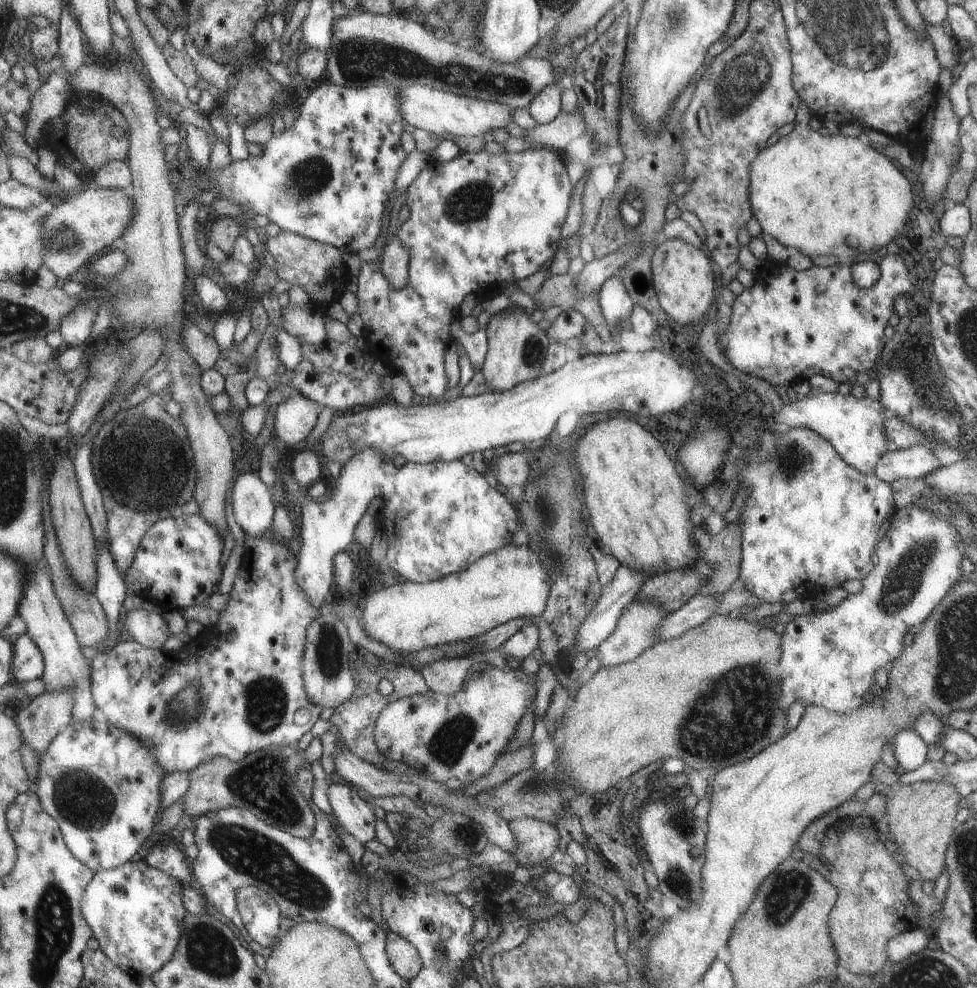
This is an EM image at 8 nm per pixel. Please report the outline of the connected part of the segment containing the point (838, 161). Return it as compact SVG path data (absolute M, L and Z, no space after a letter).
M802 100L799 102L799 106L801 106L801 110L797 110L797 122L795 122L793 130L789 134L780 137L775 144L771 144L769 147L765 146L765 149L761 150L760 154L757 154L756 159L751 163L748 201L751 204L751 208L753 208L753 212L755 212L755 218L761 227L761 231L775 239L783 247L791 247L809 258L813 255L836 256L840 261L844 261L850 257L857 257L861 253L885 247L885 244L891 238L895 238L905 228L905 224L909 220L909 212L911 212L911 206L913 206L913 194L909 190L909 182L889 162L889 158L879 154L879 152L875 152L873 148L861 144L857 138L845 137L841 136L841 134L821 136L819 132L815 131L813 116Z

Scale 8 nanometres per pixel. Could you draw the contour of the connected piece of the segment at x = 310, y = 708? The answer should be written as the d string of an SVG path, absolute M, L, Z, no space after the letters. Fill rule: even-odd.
M271 531L265 532L265 534L249 536L245 535L245 542L243 542L243 554L241 557L241 564L239 570L237 570L237 576L233 580L233 586L231 590L226 594L227 608L221 610L219 613L219 619L215 622L214 626L205 627L199 636L190 640L189 644L181 647L178 651L166 651L162 647L159 649L148 648L138 645L134 642L118 643L116 647L113 647L109 652L99 653L92 662L92 678L93 678L93 695L95 696L96 706L104 713L105 717L113 726L125 730L127 734L131 734L133 738L137 738L147 750L149 754L155 758L155 764L163 770L163 775L171 774L171 772L189 772L193 768L200 765L199 762L203 758L219 757L223 756L233 762L239 762L243 756L257 752L267 748L267 746L289 746L295 745L298 740L310 730L319 717L325 715L321 706L313 704L308 699L308 696L304 691L304 682L301 678L301 666L303 665L303 653L305 647L305 638L307 637L308 625L318 616L315 612L315 608L309 604L309 598L299 590L299 586L295 580L293 580L293 570L295 570L295 564L297 564L296 556L293 556L289 552L288 546L281 544L281 542L273 542L271 538ZM185 686L197 686L197 692L199 692L199 712L203 710L203 714L197 714L193 718L193 722L185 726L181 726L181 730L177 728L171 728L167 726L168 703L172 701L173 694L177 694L179 690L183 690Z

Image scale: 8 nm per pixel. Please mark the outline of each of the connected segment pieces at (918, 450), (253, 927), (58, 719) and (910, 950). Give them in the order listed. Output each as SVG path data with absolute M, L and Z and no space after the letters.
M916 445L885 452L879 461L875 462L873 475L883 483L891 484L900 478L923 478L938 467L939 460L927 448Z
M255 886L238 889L235 896L236 910L248 934L262 947L276 942L280 929L280 908L268 892Z
M69 690L45 691L14 715L23 730L27 746L35 748L39 758L47 752L51 742L74 721L73 708L75 698Z
M919 927L905 930L885 942L887 963L900 962L927 947L928 934Z

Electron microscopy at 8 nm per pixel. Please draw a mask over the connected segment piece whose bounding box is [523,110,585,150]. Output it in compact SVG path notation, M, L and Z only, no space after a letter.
M578 110L560 111L551 122L524 131L523 139L526 142L548 146L549 149L563 150L575 136L585 133L585 126Z

